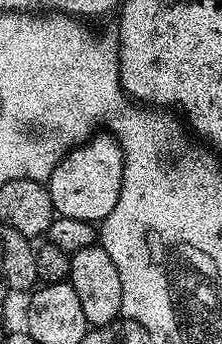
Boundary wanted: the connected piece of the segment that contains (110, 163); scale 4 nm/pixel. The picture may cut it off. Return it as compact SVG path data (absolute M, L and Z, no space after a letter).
M96 135L90 141L65 153L53 171L49 188L56 214L67 209L67 217L94 222L109 215L117 207L123 182L123 149L110 135Z

